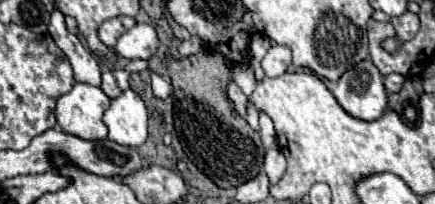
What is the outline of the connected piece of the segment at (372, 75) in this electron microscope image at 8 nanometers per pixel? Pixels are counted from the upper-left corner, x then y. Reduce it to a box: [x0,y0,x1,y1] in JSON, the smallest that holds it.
[331,61,387,121]

